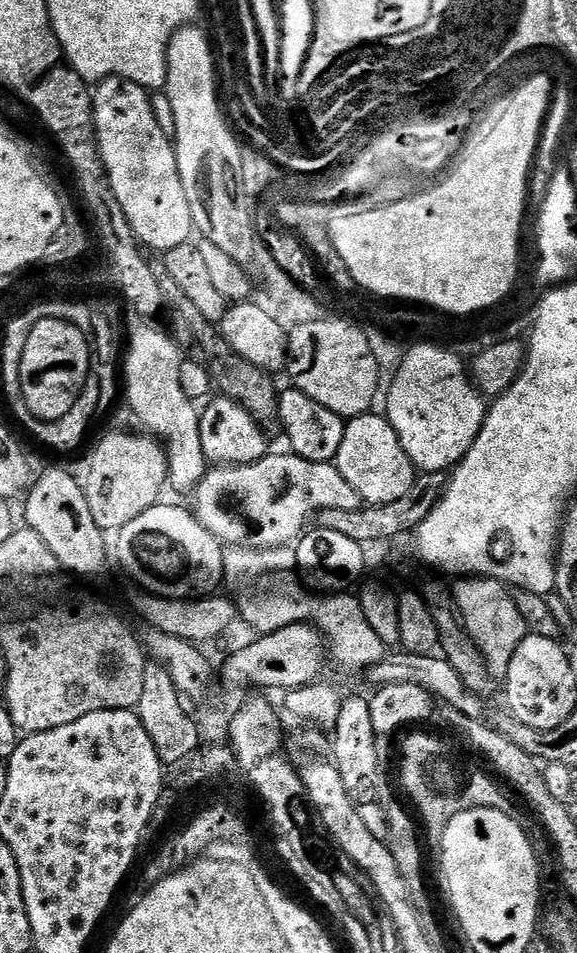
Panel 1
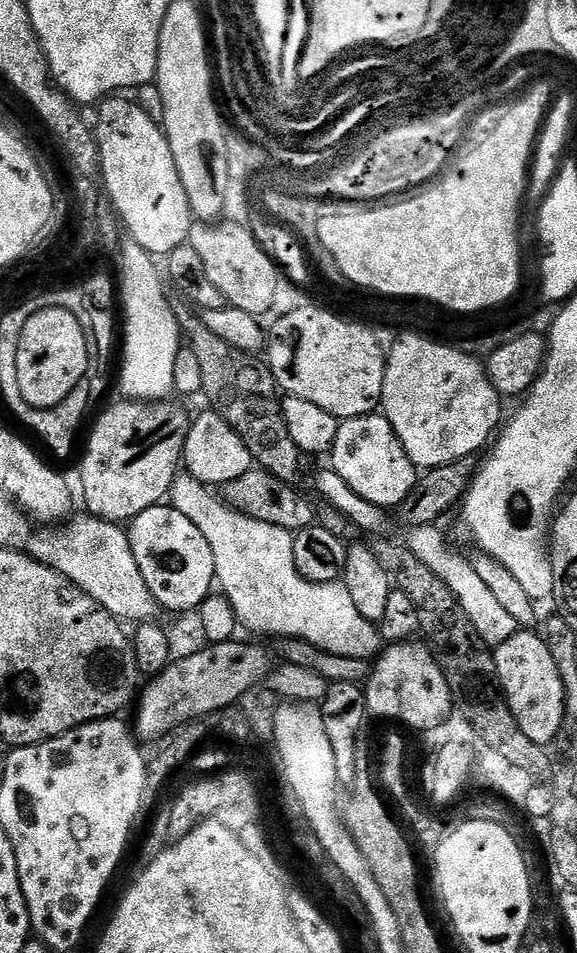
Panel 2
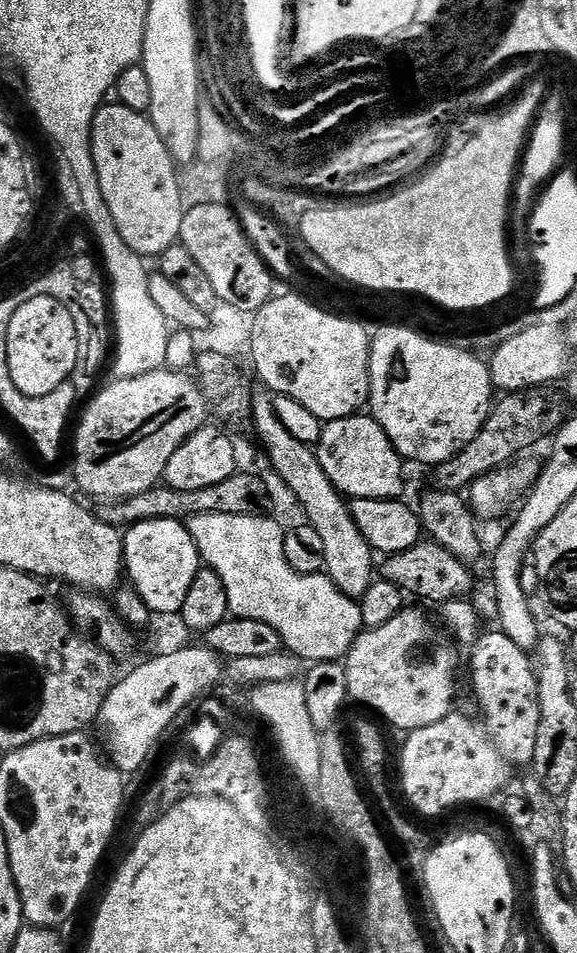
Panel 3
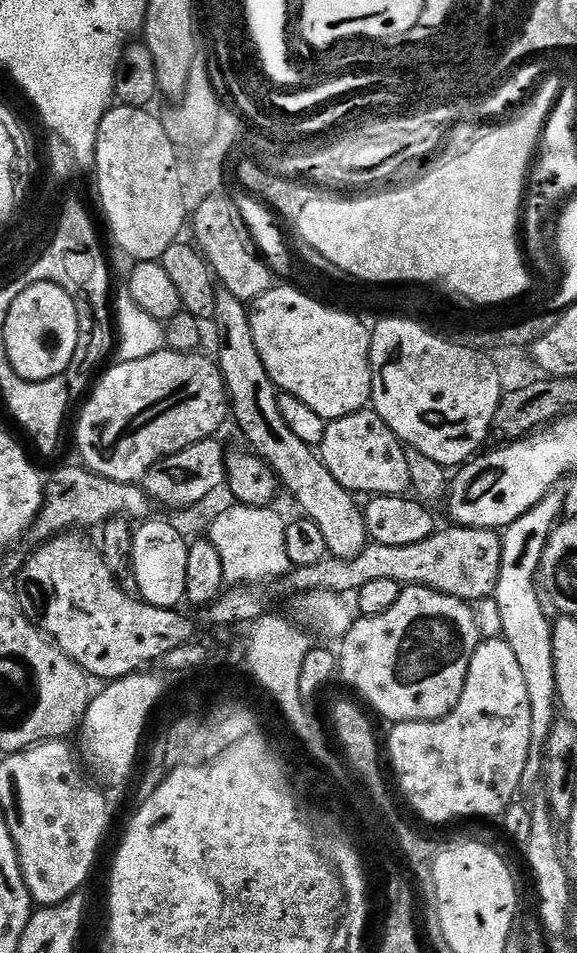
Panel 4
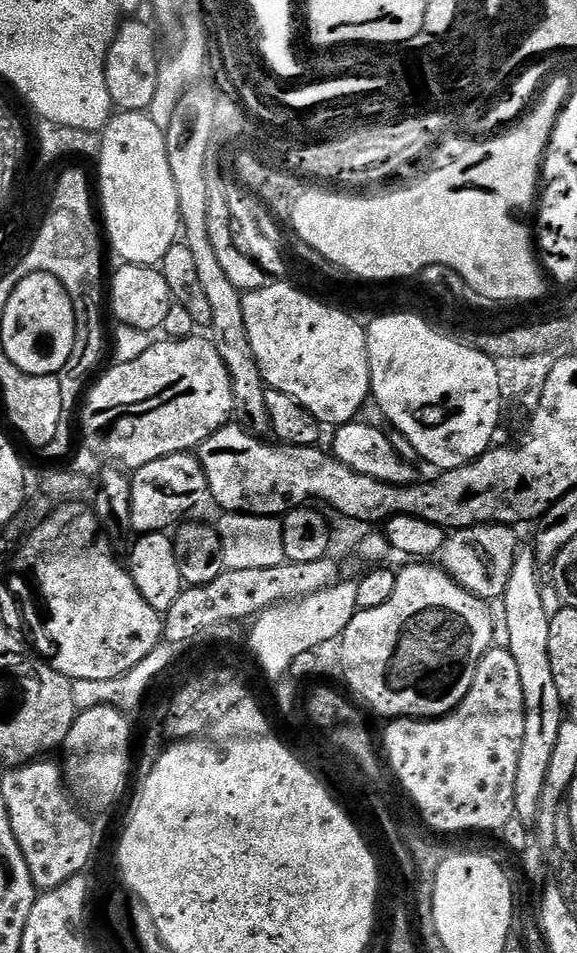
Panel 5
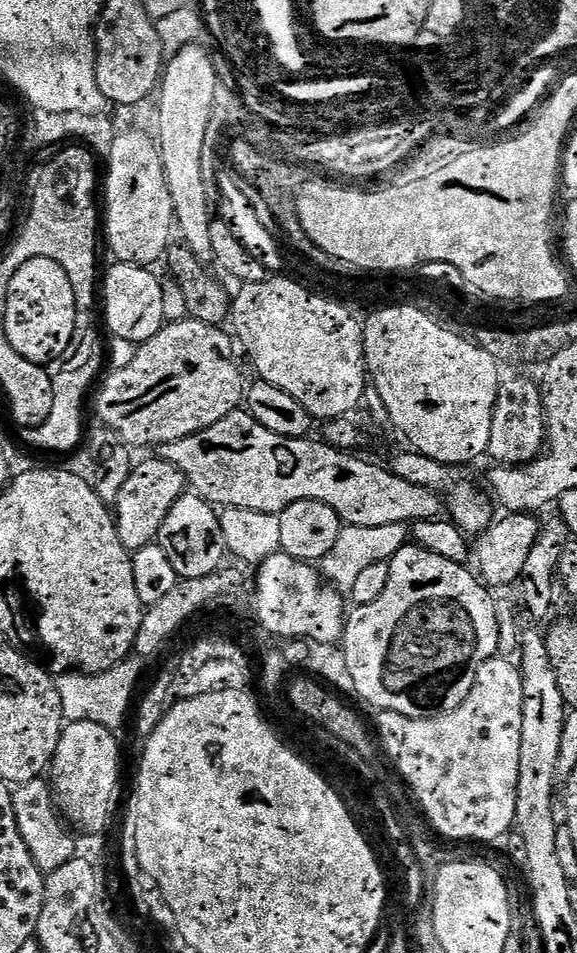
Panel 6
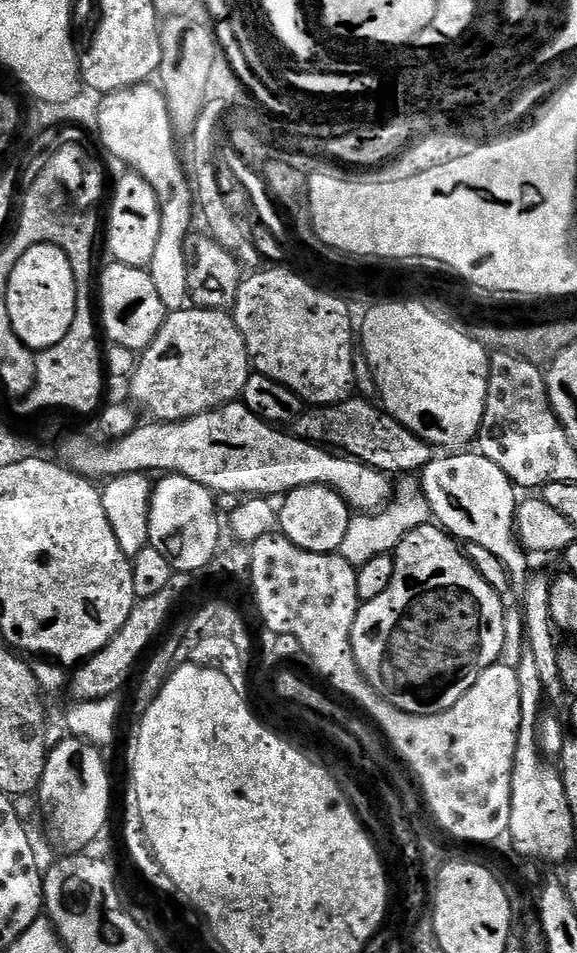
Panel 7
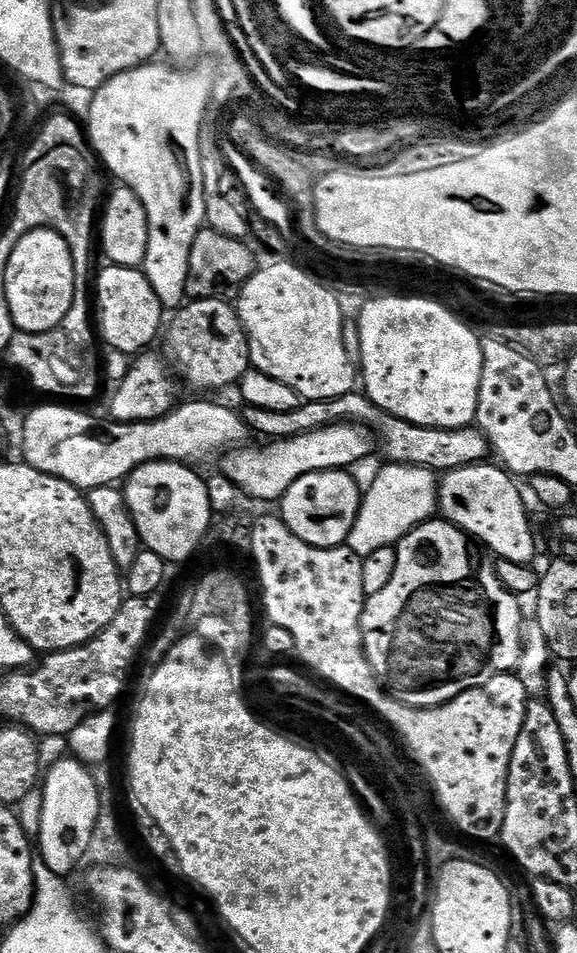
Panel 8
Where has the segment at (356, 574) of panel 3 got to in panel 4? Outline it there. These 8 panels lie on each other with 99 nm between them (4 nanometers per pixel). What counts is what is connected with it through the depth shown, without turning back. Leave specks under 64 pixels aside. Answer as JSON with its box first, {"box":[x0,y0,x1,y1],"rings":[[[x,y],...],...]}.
{"box":[213,290,369,560],"rings":[[[220,290],[215,293],[215,314],[213,322],[218,330],[219,350],[216,355],[216,364],[223,374],[225,389],[229,395],[230,408],[233,419],[237,425],[239,433],[244,434],[251,451],[264,463],[272,468],[277,479],[281,482],[283,489],[290,493],[300,504],[305,517],[315,522],[322,532],[322,538],[326,541],[328,553],[331,557],[339,560],[349,560],[356,557],[365,548],[369,541],[369,535],[365,526],[363,509],[354,504],[353,493],[346,491],[344,487],[330,474],[319,455],[308,444],[295,437],[282,418],[281,411],[278,410],[277,395],[278,390],[270,379],[265,364],[254,346],[252,327],[249,324],[247,305],[236,298],[234,294]]]}

